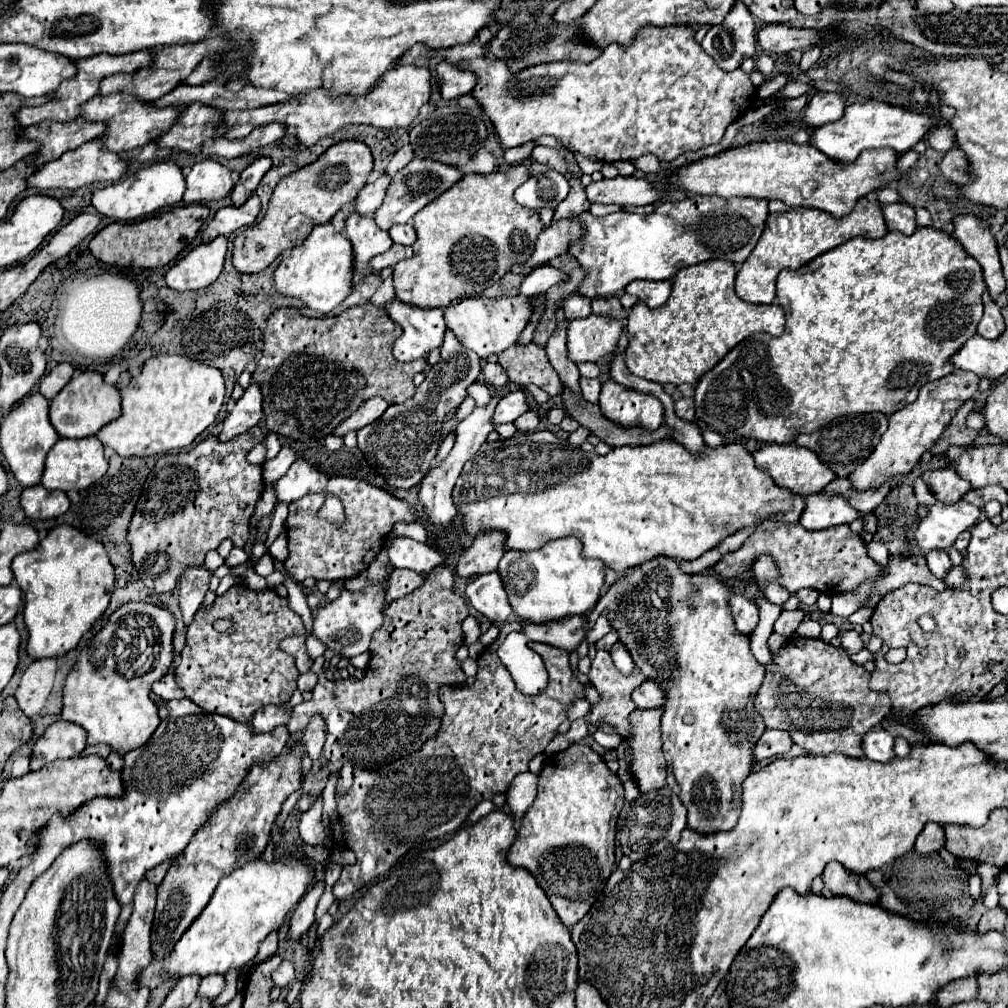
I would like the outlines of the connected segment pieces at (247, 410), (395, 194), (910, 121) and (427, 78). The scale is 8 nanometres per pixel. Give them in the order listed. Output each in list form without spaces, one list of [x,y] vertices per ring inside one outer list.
[[[251,383],[243,397],[235,403],[235,409],[227,415],[225,423],[223,423],[223,431],[219,433],[219,439],[231,439],[237,437],[245,431],[249,431],[251,427],[255,427],[263,417],[263,395],[261,395],[261,387],[257,383]]]
[[[415,157],[407,167],[399,169],[393,175],[391,185],[387,189],[387,197],[385,197],[383,205],[379,207],[379,211],[375,211],[377,225],[381,229],[391,229],[391,225],[395,225],[395,223],[411,221],[417,211],[421,211],[425,205],[429,205],[433,199],[437,199],[447,189],[451,189],[461,177],[463,177],[463,171],[453,167],[453,165],[445,165],[445,163],[439,163],[439,161]]]
[[[869,99],[865,103],[853,103],[847,107],[843,119],[833,121],[833,123],[825,123],[823,127],[815,129],[811,145],[815,145],[817,149],[821,149],[827,157],[847,165],[851,161],[857,159],[857,155],[865,149],[879,149],[879,147],[891,147],[899,153],[909,151],[915,143],[919,143],[923,139],[923,135],[935,127],[937,119],[927,115],[927,113],[919,113],[919,111],[907,111],[903,107],[893,107],[885,101],[875,101]]]
[[[399,65],[383,75],[383,81],[365,97],[327,97],[323,89],[315,89],[307,95],[299,95],[275,105],[259,107],[259,109],[247,109],[247,111],[225,111],[225,123],[229,125],[231,137],[245,137],[255,127],[265,123],[287,123],[287,127],[297,129],[297,139],[313,147],[321,137],[333,135],[337,129],[363,123],[373,125],[377,129],[393,129],[393,127],[409,127],[415,117],[419,115],[421,105],[425,105],[431,97],[431,71],[425,65]]]

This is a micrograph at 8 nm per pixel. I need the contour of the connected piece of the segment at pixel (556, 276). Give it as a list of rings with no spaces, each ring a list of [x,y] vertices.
[[[539,267],[535,269],[523,283],[521,283],[521,295],[539,295],[545,293],[549,287],[565,283],[567,281],[567,273],[563,273],[561,269],[555,267]]]

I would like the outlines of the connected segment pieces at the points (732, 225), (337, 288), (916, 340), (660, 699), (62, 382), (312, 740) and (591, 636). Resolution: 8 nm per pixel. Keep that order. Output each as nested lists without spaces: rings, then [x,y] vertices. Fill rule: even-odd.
[[[693,195],[679,203],[663,203],[651,215],[635,215],[627,211],[593,217],[589,211],[581,215],[587,225],[585,237],[571,245],[571,255],[587,269],[579,293],[589,299],[619,295],[627,283],[635,279],[671,279],[679,269],[709,259],[725,259],[743,263],[757,245],[767,211],[767,199],[755,197],[705,197]]]
[[[323,223],[313,227],[311,235],[279,263],[275,271],[275,287],[287,297],[301,299],[315,311],[329,313],[349,297],[353,289],[353,269],[355,261],[351,241],[335,231],[331,223]]]
[[[917,227],[913,235],[889,231],[881,239],[863,239],[863,237],[851,239],[851,241],[843,243],[843,247],[835,247],[835,249],[823,253],[823,255],[815,257],[811,263],[807,263],[795,271],[783,269],[777,279],[777,301],[785,309],[785,317],[787,317],[783,335],[773,337],[769,333],[755,333],[755,335],[747,337],[745,341],[741,341],[735,349],[731,349],[715,369],[705,373],[695,387],[697,419],[707,423],[711,429],[715,429],[721,435],[735,435],[735,437],[753,439],[759,443],[785,445],[785,443],[793,443],[797,433],[815,431],[821,425],[825,425],[827,421],[841,417],[841,415],[873,413],[873,411],[891,415],[897,409],[911,403],[917,397],[919,387],[955,371],[951,357],[965,345],[965,341],[969,337],[973,337],[977,333],[977,323],[981,321],[981,315],[983,315],[981,295],[985,289],[987,289],[987,285],[983,281],[981,265],[971,255],[967,255],[967,251],[961,247],[961,243],[953,235],[949,235],[941,229],[935,229],[935,227]],[[807,409],[815,415],[811,421],[807,419],[807,423],[803,425],[801,415]]]
[[[643,683],[641,687],[635,689],[633,693],[633,701],[639,709],[655,709],[655,707],[663,707],[667,699],[667,691],[661,689],[659,683]]]
[[[59,363],[57,367],[53,367],[39,383],[39,393],[43,397],[47,397],[49,401],[69,383],[69,379],[73,377],[73,365],[71,363]]]
[[[313,715],[309,725],[303,729],[303,737],[299,745],[305,749],[305,753],[315,761],[319,759],[323,745],[325,745],[325,721],[319,715]]]
[[[601,615],[593,628],[590,630],[588,634],[588,644],[589,646],[594,645],[599,639],[604,637],[607,633],[612,630],[611,624],[608,619]]]

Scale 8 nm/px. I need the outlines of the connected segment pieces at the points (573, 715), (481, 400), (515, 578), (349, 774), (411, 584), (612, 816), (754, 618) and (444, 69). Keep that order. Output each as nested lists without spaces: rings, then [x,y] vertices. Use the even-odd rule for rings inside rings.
[[[578,699],[567,707],[567,716],[570,721],[584,718],[590,711],[591,705],[587,699]]]
[[[475,381],[471,387],[469,387],[469,397],[473,397],[473,401],[475,401],[475,405],[479,405],[479,407],[483,407],[485,405],[485,401],[487,399],[491,399],[491,389],[485,385],[485,383],[481,383],[481,381]]]
[[[569,535],[549,541],[535,551],[507,549],[499,561],[499,575],[513,611],[525,621],[545,623],[565,615],[583,615],[593,609],[605,583],[605,565],[601,559],[585,557],[583,543]]]
[[[345,763],[345,765],[341,768],[339,774],[340,776],[336,785],[335,794],[343,795],[350,789],[353,783],[353,764]]]
[[[395,569],[391,573],[391,577],[387,579],[387,601],[395,601],[401,599],[405,595],[409,595],[411,591],[415,591],[417,587],[421,587],[425,583],[425,575],[411,571],[411,569]]]
[[[573,743],[565,751],[555,753],[555,757],[545,761],[543,771],[539,775],[537,799],[533,801],[531,809],[521,819],[517,839],[509,849],[507,861],[513,867],[525,867],[537,879],[539,887],[545,893],[547,893],[547,889],[551,889],[549,901],[553,903],[557,915],[569,929],[589,911],[589,907],[591,907],[589,891],[601,889],[615,867],[615,853],[613,853],[615,851],[615,825],[617,825],[621,807],[623,807],[621,779],[607,769],[603,757],[597,755],[589,745]],[[569,879],[579,881],[577,891],[565,893],[561,889],[557,889],[557,891],[553,889],[553,887],[557,887],[557,883],[567,883]]]
[[[729,595],[729,609],[731,609],[737,631],[741,635],[751,635],[759,623],[757,605],[745,595]]]
[[[441,61],[437,65],[437,77],[439,77],[443,99],[455,99],[455,97],[467,95],[473,91],[477,83],[477,75],[473,71],[459,69],[455,63],[449,63],[449,61]]]

